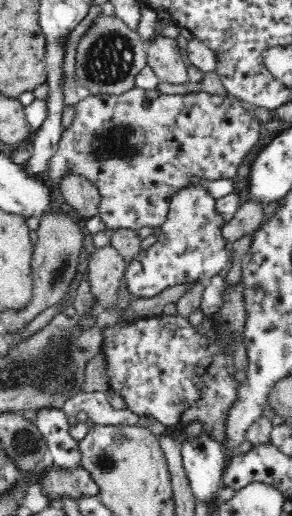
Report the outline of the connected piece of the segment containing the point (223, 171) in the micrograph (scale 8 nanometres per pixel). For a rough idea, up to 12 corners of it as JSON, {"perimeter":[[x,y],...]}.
{"perimeter":[[136,86],[76,105],[43,180],[109,229],[161,227],[191,175],[259,141],[233,96]]}

